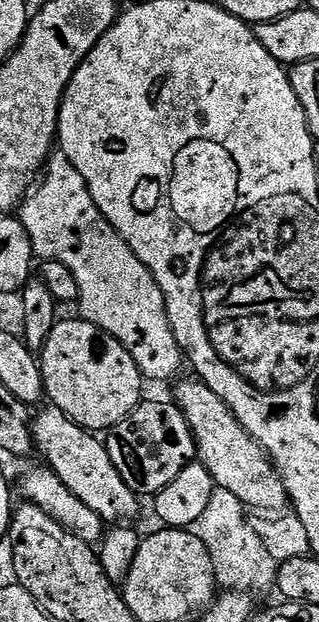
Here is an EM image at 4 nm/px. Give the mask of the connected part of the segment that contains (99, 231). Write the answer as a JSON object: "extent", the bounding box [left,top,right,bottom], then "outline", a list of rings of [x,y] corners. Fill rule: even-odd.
{"extent":[17,152,185,383],"outline":[[[62,152],[52,153],[41,181],[28,193],[17,217],[23,223],[31,247],[35,249],[36,259],[60,262],[65,264],[65,268],[69,268],[69,272],[73,272],[73,280],[77,280],[79,289],[78,313],[83,321],[93,323],[109,336],[116,338],[127,349],[129,356],[133,356],[137,368],[148,383],[167,382],[185,366],[185,355],[177,344],[177,336],[173,336],[173,328],[169,324],[165,308],[165,296],[157,280],[151,275],[151,270],[145,268],[141,260],[137,260],[133,248],[125,244],[113,224],[105,220],[89,192],[85,176],[81,176],[77,168],[73,168],[73,164]]]}

